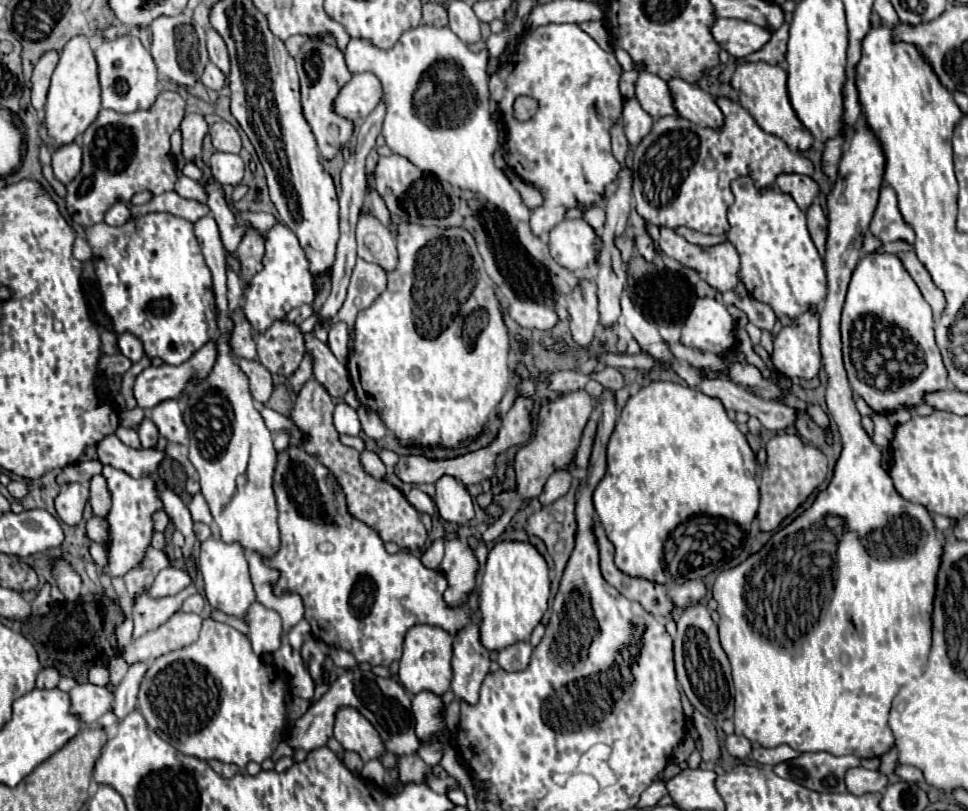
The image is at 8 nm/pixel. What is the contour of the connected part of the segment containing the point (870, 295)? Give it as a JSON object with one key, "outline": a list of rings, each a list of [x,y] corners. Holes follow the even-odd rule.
{"outline":[[[867,253],[857,263],[857,267],[853,271],[853,279],[849,283],[849,291],[847,291],[845,297],[843,319],[841,319],[840,323],[840,331],[843,333],[843,362],[845,369],[847,369],[847,377],[849,377],[853,391],[859,397],[863,397],[873,411],[889,413],[889,411],[901,409],[905,405],[919,405],[919,403],[923,403],[923,395],[925,393],[941,391],[941,389],[947,387],[947,369],[943,367],[941,353],[936,344],[935,335],[933,335],[933,313],[931,313],[931,307],[923,299],[917,283],[907,273],[907,269],[903,267],[901,259],[897,255],[891,255],[891,253]],[[865,315],[877,315],[877,317],[881,317],[881,319],[885,319],[889,323],[897,323],[899,327],[903,327],[907,331],[907,337],[919,349],[923,349],[925,367],[919,373],[919,377],[911,379],[911,383],[905,383],[905,377],[897,369],[891,369],[889,365],[881,365],[881,363],[867,361],[867,359],[855,359],[855,355],[853,355],[855,335],[852,335],[852,331],[855,329],[857,321],[863,319]],[[895,383],[897,385],[903,383],[903,387],[899,387],[899,391],[887,393],[885,389],[893,389]]]}

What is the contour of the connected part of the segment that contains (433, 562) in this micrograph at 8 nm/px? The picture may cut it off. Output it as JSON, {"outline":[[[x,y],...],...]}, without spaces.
{"outline":[[[437,539],[433,541],[433,545],[423,553],[421,557],[421,563],[429,569],[437,569],[441,565],[441,559],[443,559],[443,539]]]}

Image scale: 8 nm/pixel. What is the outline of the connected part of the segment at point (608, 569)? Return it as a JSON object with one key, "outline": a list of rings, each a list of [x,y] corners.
{"outline":[[[595,519],[595,535],[601,543],[601,573],[603,573],[605,581],[611,583],[615,589],[619,589],[625,597],[639,601],[655,617],[667,617],[673,611],[673,601],[669,597],[667,585],[651,583],[649,579],[623,575],[623,571],[619,571],[615,567],[614,546],[605,539],[605,531],[597,519]]]}

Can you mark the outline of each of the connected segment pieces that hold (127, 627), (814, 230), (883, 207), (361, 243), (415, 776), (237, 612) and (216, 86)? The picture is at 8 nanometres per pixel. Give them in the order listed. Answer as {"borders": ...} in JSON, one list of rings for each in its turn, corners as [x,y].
{"borders":[[[[126,618],[121,625],[116,627],[114,633],[119,649],[124,649],[126,646],[128,646],[132,642],[132,618]]],[[[811,203],[811,207],[805,213],[807,213],[807,227],[811,233],[811,239],[817,247],[817,251],[823,255],[825,253],[825,241],[827,241],[827,217],[825,217],[819,203]]],[[[885,185],[881,189],[879,205],[875,209],[869,229],[881,241],[899,241],[899,239],[903,239],[907,243],[915,241],[915,233],[911,231],[911,227],[907,227],[903,215],[899,213],[897,195],[895,195],[893,187]]],[[[365,211],[359,213],[357,255],[369,263],[381,265],[387,271],[395,269],[397,265],[395,237],[373,213],[365,213]]],[[[401,755],[397,757],[397,771],[399,771],[399,781],[405,783],[423,783],[425,775],[431,773],[431,767],[423,763],[423,759],[415,755]]],[[[207,539],[201,543],[199,569],[205,579],[205,595],[213,609],[223,611],[225,615],[233,615],[237,619],[245,619],[247,609],[255,603],[255,591],[249,577],[247,561],[243,555],[243,547],[239,543],[223,543],[221,539]]],[[[209,63],[209,65],[205,67],[205,73],[203,73],[201,81],[203,81],[203,85],[205,85],[207,89],[211,89],[211,91],[221,91],[223,85],[225,85],[225,75],[223,75],[213,63]]]]}

